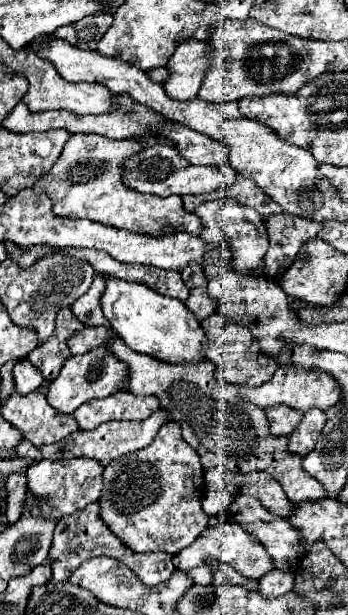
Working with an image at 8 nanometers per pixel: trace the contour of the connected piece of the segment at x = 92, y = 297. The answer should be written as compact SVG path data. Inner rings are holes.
M95 277L89 291L71 305L71 311L77 315L79 321L83 321L87 325L109 325L99 307L99 295L103 293L103 289L105 289L103 279Z

